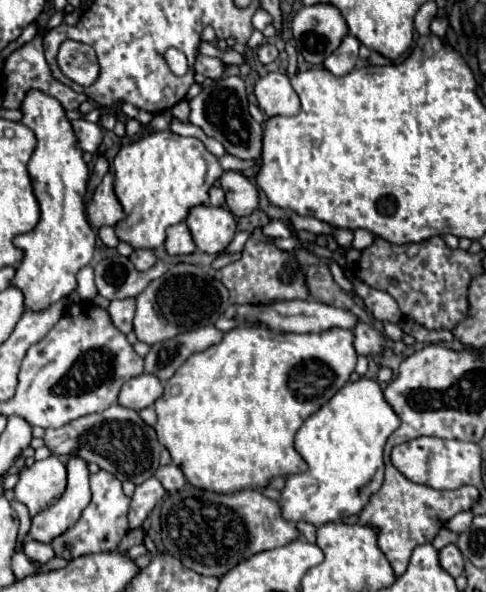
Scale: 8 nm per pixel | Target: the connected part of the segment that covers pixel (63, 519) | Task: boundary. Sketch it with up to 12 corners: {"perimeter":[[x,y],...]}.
{"perimeter":[[71,456],[67,490],[33,518],[29,538],[51,544],[91,502],[87,462]]}

